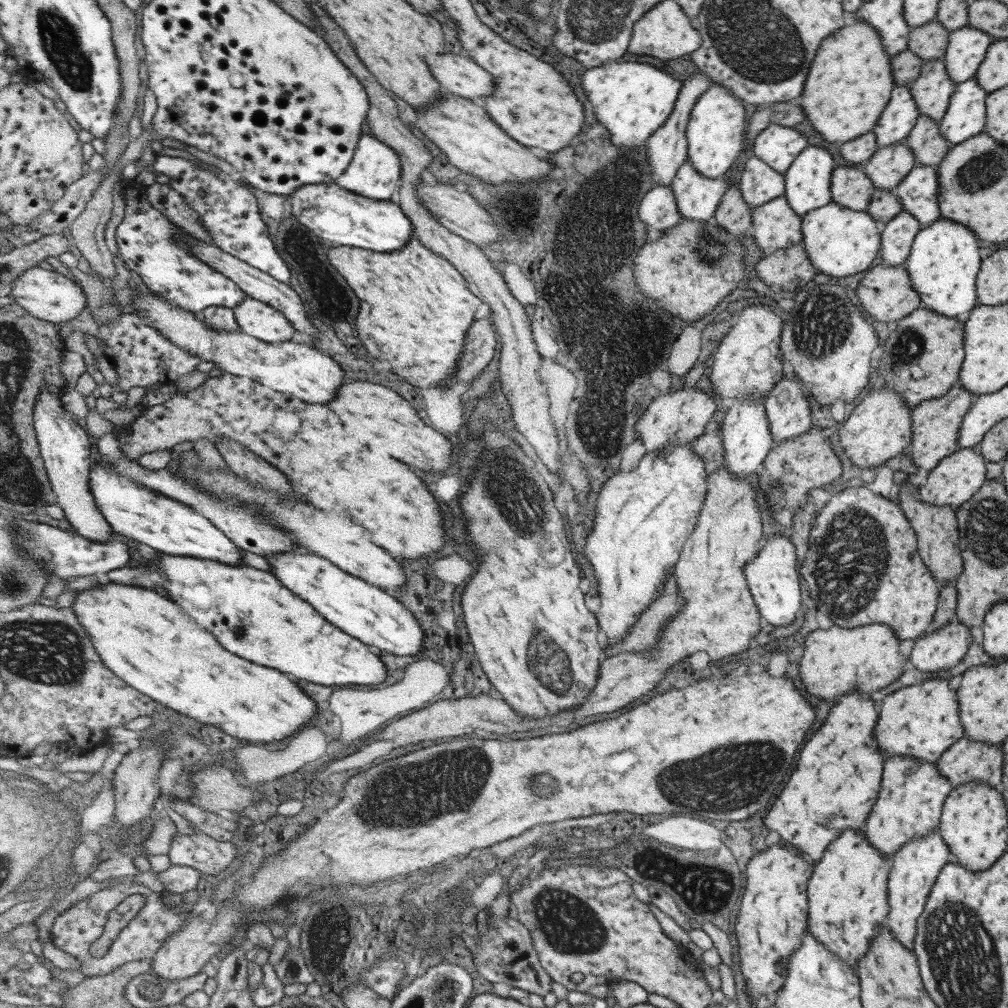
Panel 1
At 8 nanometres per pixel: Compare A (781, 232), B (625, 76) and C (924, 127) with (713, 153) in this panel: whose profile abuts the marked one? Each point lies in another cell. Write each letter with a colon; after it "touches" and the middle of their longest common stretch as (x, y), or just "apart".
A: apart
B: apart
C: apart

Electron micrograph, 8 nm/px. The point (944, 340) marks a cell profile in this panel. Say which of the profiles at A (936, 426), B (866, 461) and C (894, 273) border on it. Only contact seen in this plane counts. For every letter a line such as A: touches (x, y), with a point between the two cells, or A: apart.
A: touches (933, 397)
B: touches (898, 395)
C: touches (905, 315)

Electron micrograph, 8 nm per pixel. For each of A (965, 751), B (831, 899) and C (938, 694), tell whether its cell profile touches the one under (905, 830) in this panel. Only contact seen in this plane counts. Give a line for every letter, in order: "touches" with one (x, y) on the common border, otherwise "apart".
A: touches (942, 776)
B: touches (872, 846)
C: touches (910, 757)

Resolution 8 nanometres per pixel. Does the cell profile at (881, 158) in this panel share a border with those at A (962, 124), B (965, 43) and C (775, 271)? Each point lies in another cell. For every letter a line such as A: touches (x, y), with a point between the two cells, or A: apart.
A: apart
B: apart
C: apart

